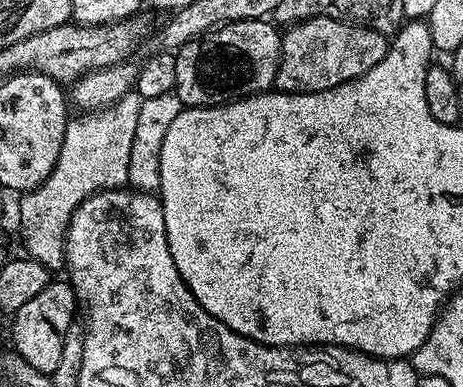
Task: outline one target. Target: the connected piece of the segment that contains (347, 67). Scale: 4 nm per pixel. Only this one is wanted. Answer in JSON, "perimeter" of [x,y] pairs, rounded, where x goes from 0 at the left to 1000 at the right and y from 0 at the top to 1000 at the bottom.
{"perimeter":[[[674,44],[641,62],[629,62],[609,85],[609,129],[605,132],[605,163],[600,191],[592,207],[592,230],[605,240],[680,240],[683,235],[708,235],[734,214],[752,214],[786,183],[812,173],[821,152],[829,152],[834,134],[842,129],[842,106],[836,88],[814,85],[810,75],[793,75],[786,65],[769,65],[754,54],[732,54],[728,44]]]}

